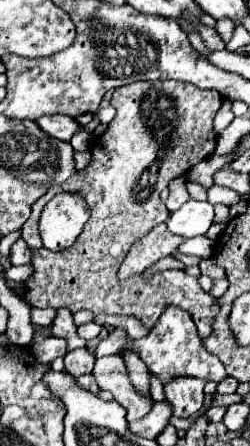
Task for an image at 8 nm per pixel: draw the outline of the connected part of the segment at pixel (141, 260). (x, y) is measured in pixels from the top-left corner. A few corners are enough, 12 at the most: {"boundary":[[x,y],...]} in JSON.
{"boundary":[[158,223],[130,247],[118,277],[140,275],[172,255],[182,237]]}

